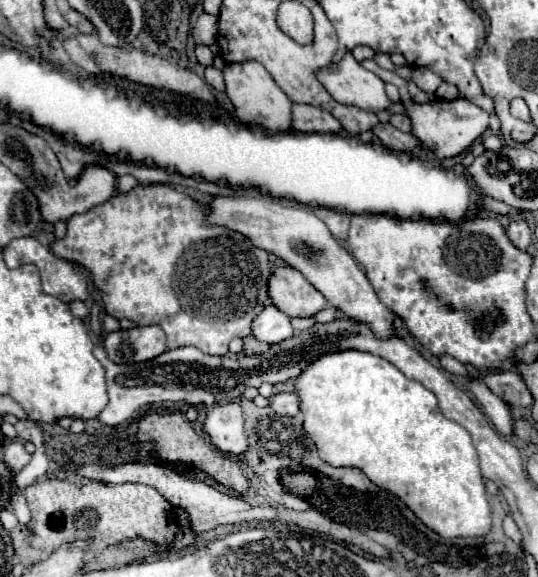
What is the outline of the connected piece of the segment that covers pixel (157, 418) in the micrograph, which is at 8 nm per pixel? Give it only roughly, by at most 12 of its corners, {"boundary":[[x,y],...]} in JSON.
{"boundary":[[182,414],[144,416],[136,438],[158,462],[181,462],[240,494],[248,478]]}

